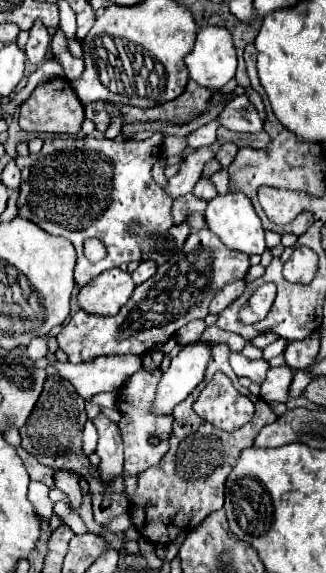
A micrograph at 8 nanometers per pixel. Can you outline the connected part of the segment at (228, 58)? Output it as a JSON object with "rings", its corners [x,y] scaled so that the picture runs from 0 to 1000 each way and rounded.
{"rings":[[[620,45],[564,108],[595,143],[644,157],[681,154],[718,136],[730,119],[706,56],[675,45]]]}

